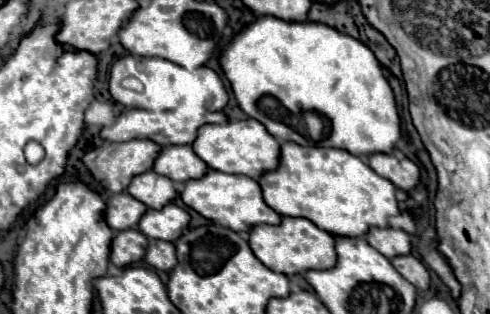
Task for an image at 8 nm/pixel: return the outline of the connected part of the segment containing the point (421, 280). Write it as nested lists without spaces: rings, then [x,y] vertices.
[[[412,255],[394,257],[392,265],[398,269],[398,273],[404,279],[408,279],[420,291],[426,291],[430,287],[430,273],[428,273],[428,269],[416,257],[412,257]]]

